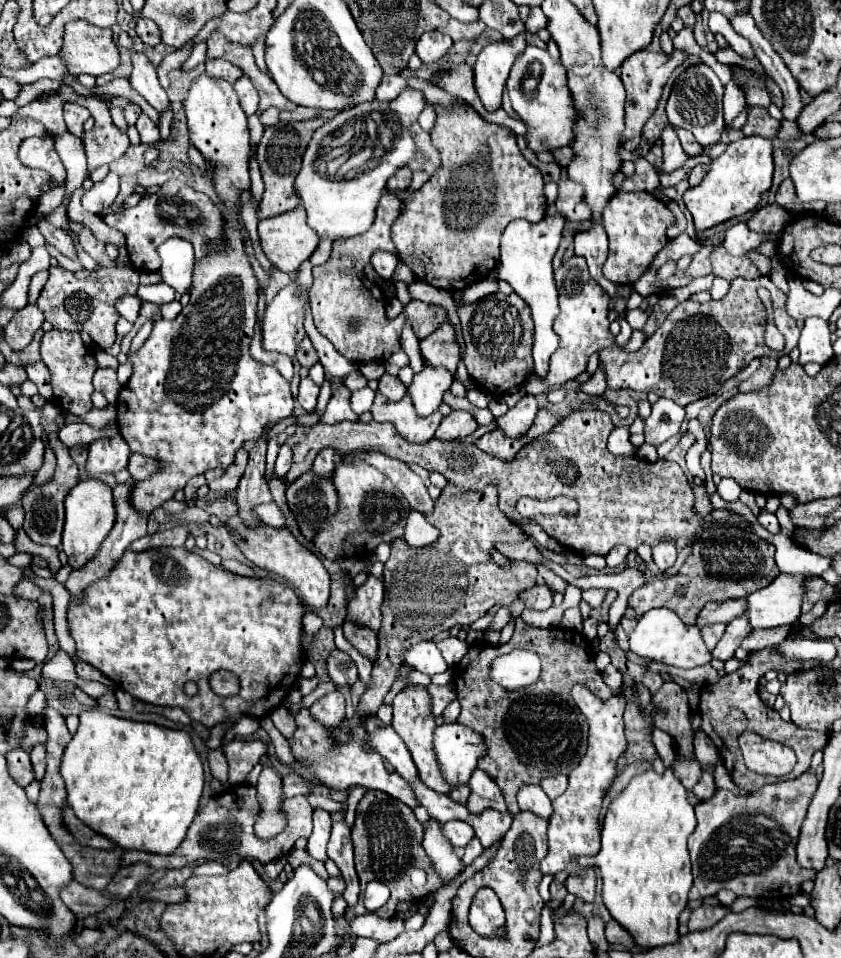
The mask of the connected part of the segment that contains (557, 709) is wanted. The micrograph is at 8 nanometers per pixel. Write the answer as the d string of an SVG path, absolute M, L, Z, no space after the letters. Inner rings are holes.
M517 620L515 632L513 632L513 636L507 644L501 644L501 646L475 644L475 646L471 646L469 652L461 658L461 662L453 666L453 684L455 684L455 690L457 690L457 700L461 702L461 714L457 718L457 724L467 726L473 732L481 734L487 752L485 752L483 758L479 758L479 768L485 770L501 786L501 792L505 794L507 808L513 814L519 812L515 794L517 794L517 786L521 786L521 782L539 784L547 776L569 774L587 750L587 728L589 726L587 726L585 716L581 714L581 710L577 708L577 704L569 696L571 686L573 684L585 684L601 700L613 696L609 686L603 682L599 670L595 668L593 646L587 642L587 638L583 634L579 634L575 630L567 632L563 628L539 630L539 628L533 628L533 626L525 626L521 620ZM513 648L527 648L527 650L537 652L541 656L543 670L541 670L539 680L533 686L527 686L527 688L521 688L521 690L515 690L515 692L505 692L505 690L501 690L501 686L493 686L493 682L489 682L489 662L493 658L497 658L499 654L507 654Z

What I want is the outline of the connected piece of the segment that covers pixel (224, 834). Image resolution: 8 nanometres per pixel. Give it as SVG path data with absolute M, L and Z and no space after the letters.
M243 784L241 786L231 786L229 790L217 794L215 798L211 798L209 804L197 814L197 818L189 826L189 832L187 832L183 844L179 844L179 848L173 854L163 856L163 854L127 850L127 854L123 854L123 866L133 864L133 862L147 862L147 864L153 866L153 870L181 868L181 866L187 866L187 864L191 864L195 860L211 860L211 856L223 858L225 850L237 850L241 856L251 856L251 858L259 860L261 864L269 864L275 858L285 856L285 852L293 848L293 844L295 844L295 840L299 836L309 838L311 828L313 828L313 824L311 824L313 810L311 810L305 796L289 798L283 804L283 816L287 820L287 826L285 826L285 830L281 834L277 834L277 836L273 836L269 840L261 840L255 834L255 820L259 816L259 810L261 810L261 804L259 804L259 800L255 796L253 786L243 786Z

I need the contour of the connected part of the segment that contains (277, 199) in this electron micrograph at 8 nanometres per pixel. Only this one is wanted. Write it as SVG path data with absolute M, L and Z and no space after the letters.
M315 118L315 120L307 120L307 122L297 122L295 128L279 128L279 126L269 126L265 128L265 134L259 142L259 150L257 150L257 160L261 166L261 174L263 174L263 182L265 182L265 192L261 198L261 212L259 218L271 218L277 214L283 214L285 210L291 210L293 206L299 206L301 198L295 192L295 176L301 168L301 160L303 154L307 150L307 144L313 136L313 132L323 126L325 120L323 118Z

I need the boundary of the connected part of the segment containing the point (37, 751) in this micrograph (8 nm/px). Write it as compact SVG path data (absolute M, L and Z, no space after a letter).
M37 744L37 746L33 746L31 748L31 752L29 752L29 756L31 756L31 762L33 762L33 770L35 770L35 774L37 774L37 780L41 780L43 778L43 774L45 774L45 744Z

